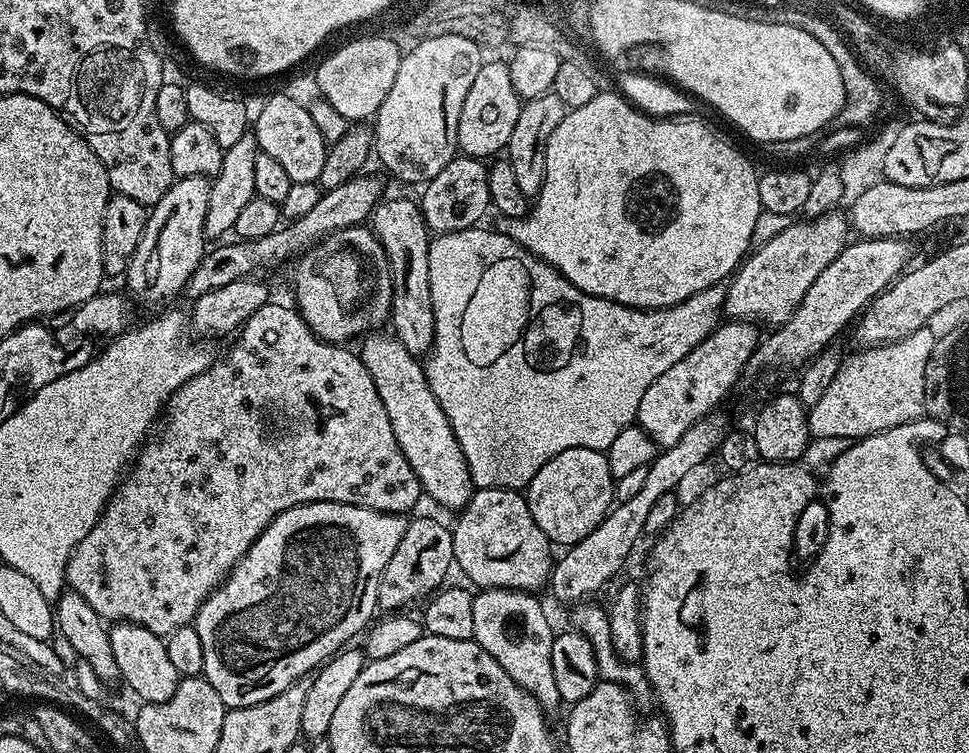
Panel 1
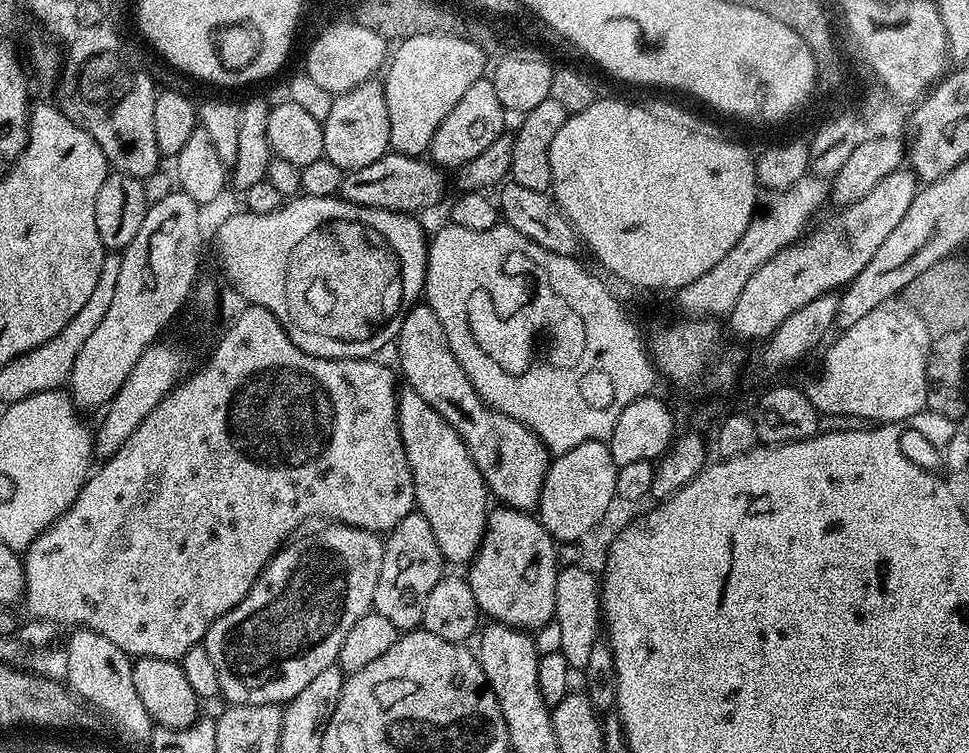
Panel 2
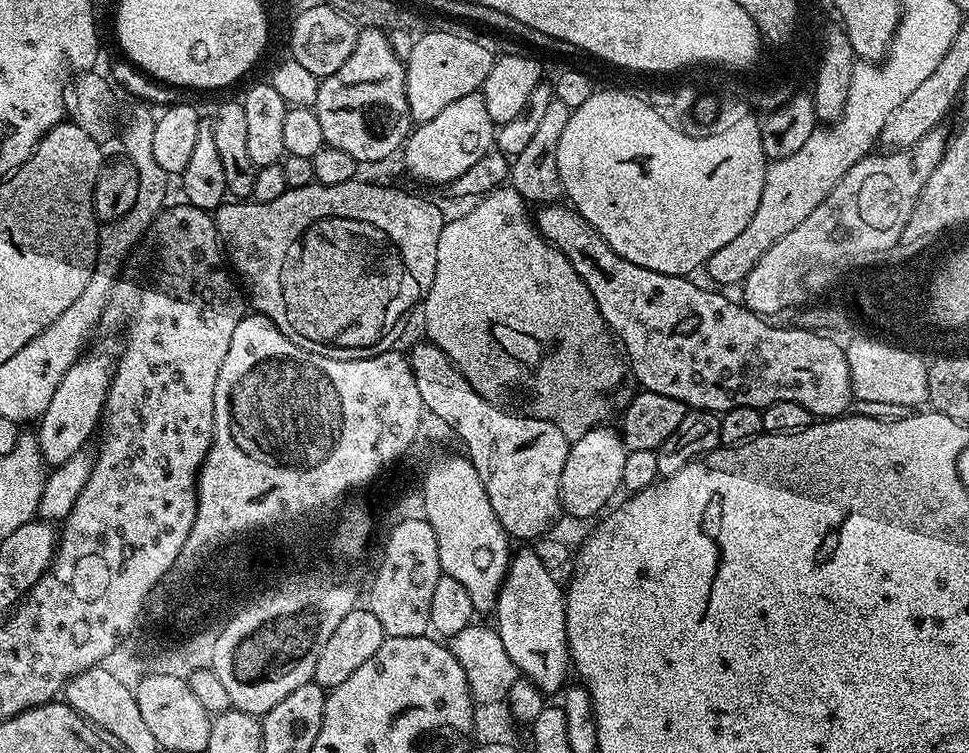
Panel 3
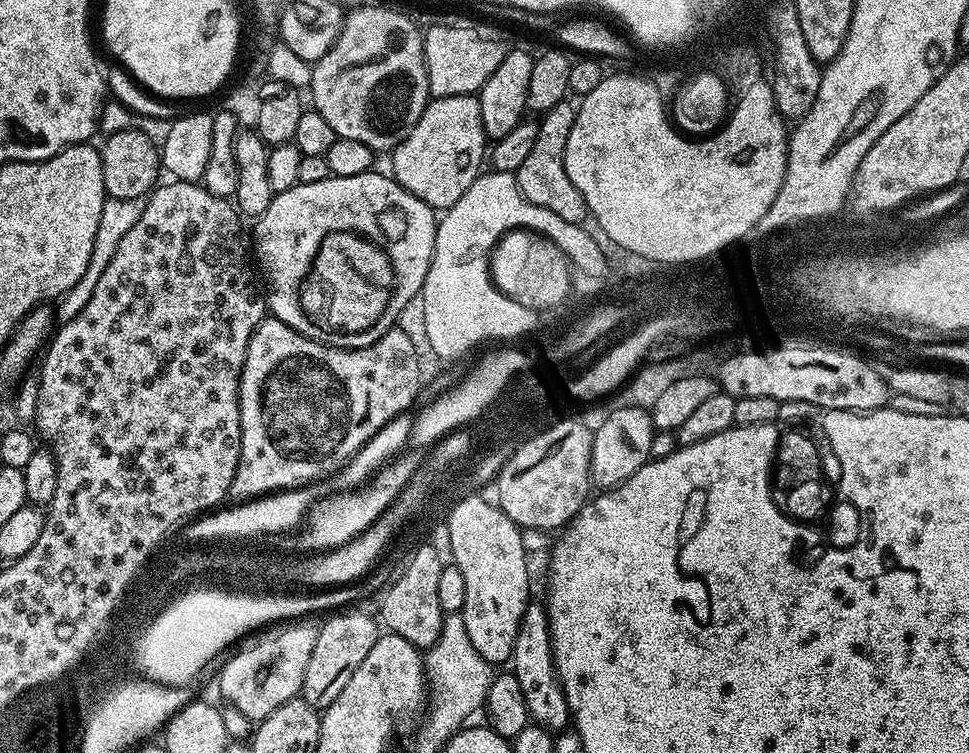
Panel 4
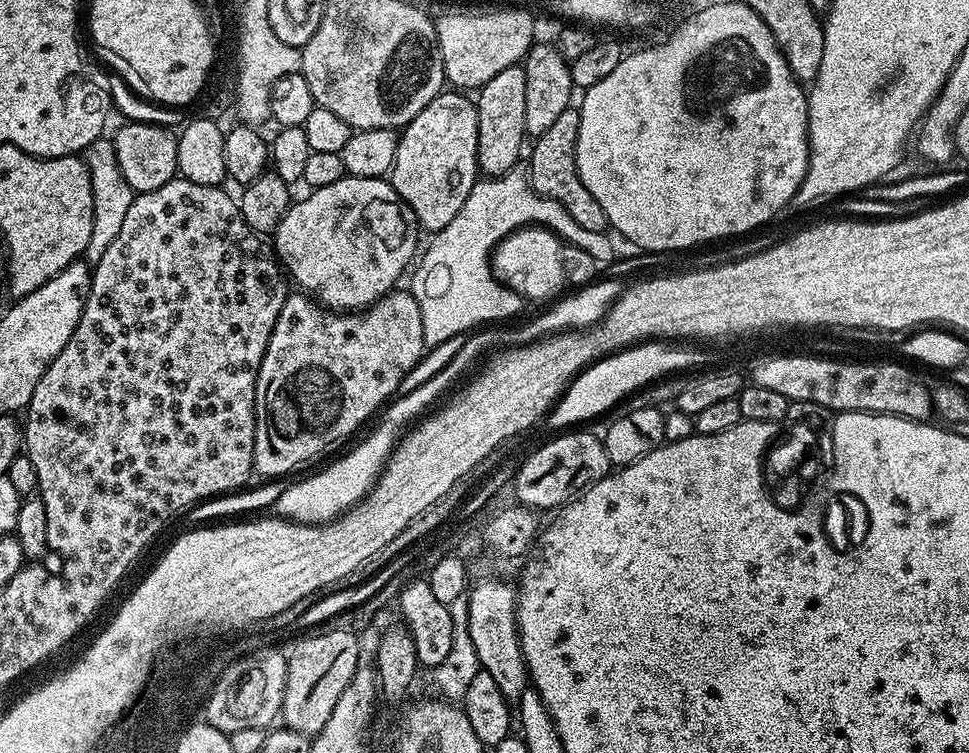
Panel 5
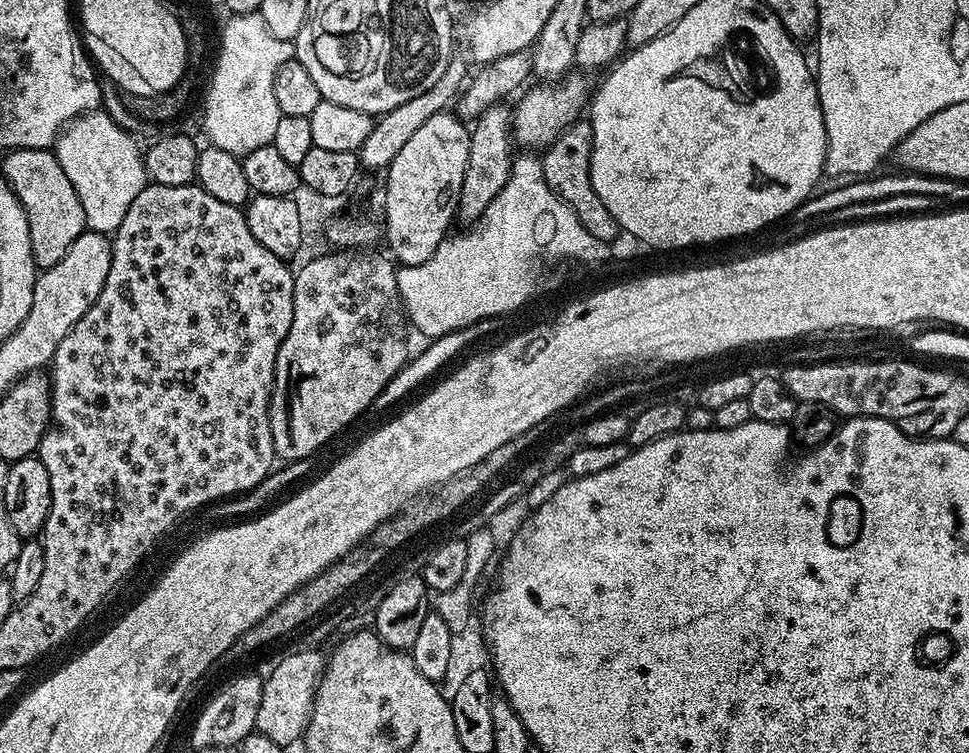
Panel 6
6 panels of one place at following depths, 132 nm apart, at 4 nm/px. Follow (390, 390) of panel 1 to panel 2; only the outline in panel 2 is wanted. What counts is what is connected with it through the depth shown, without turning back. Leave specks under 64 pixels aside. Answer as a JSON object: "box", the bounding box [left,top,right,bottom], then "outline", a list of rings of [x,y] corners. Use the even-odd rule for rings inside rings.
{"box":[396,386,490,565],"outline":[[[407,386],[401,387],[396,401],[398,402],[398,426],[402,434],[408,465],[412,471],[412,481],[416,487],[416,508],[420,515],[426,518],[426,522],[430,522],[430,530],[434,530],[434,542],[438,542],[438,550],[445,561],[449,565],[467,565],[480,549],[484,527],[488,525],[490,511],[488,485],[485,484],[478,466],[474,466],[474,458],[470,458],[454,426],[450,426],[450,422],[446,422],[446,418],[442,418],[442,414],[438,414],[438,410],[430,406],[430,402],[423,400],[418,390]]]}

